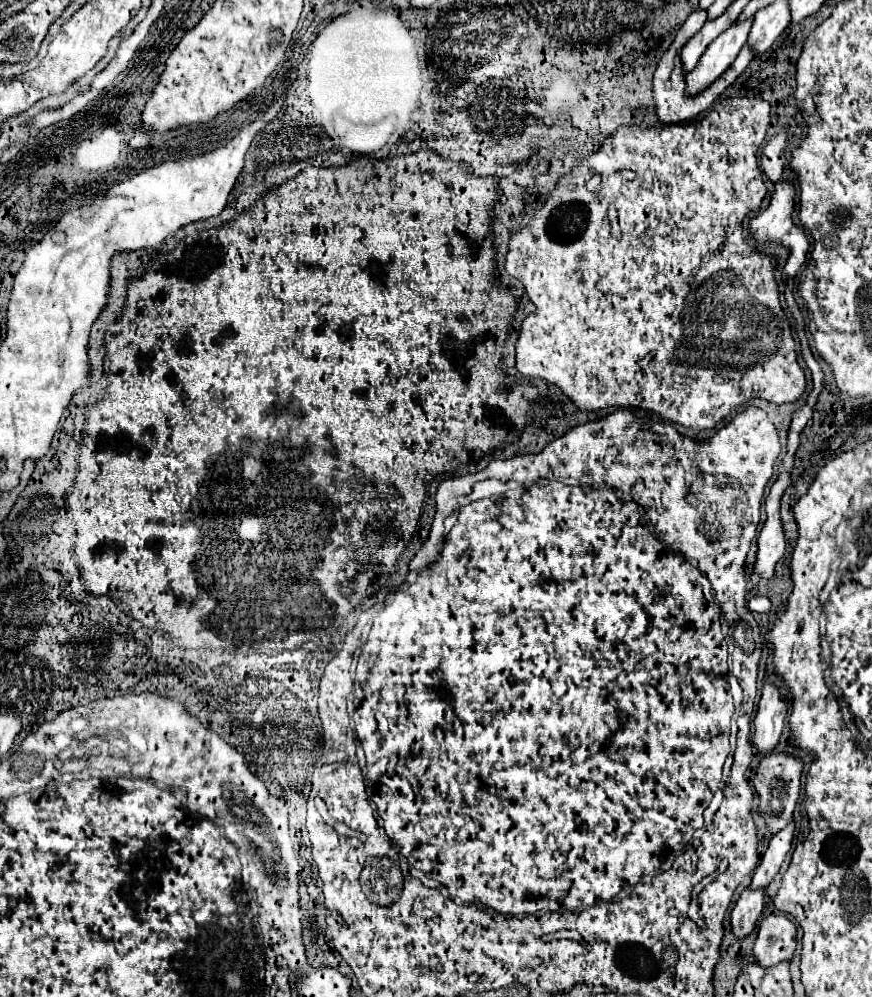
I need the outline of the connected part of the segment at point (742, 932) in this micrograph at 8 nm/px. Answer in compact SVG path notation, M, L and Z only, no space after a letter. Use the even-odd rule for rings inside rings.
M747 887L741 897L737 899L733 911L731 911L731 927L733 935L737 939L743 939L755 929L755 923L763 911L763 889L751 889Z

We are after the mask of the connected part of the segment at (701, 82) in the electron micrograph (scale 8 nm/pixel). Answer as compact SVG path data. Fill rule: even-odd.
M753 19L733 23L719 37L715 37L711 45L707 45L695 69L687 73L687 89L691 89L691 93L697 93L699 89L705 89L707 85L711 85L711 81L715 81L735 61L737 53L747 41L751 23Z

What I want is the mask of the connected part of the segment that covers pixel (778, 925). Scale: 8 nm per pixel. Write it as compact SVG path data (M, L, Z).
M771 913L763 917L753 945L755 959L763 967L771 967L779 961L791 959L795 951L795 933L795 923L787 915Z

